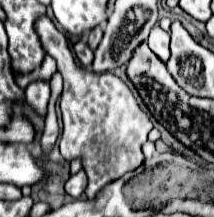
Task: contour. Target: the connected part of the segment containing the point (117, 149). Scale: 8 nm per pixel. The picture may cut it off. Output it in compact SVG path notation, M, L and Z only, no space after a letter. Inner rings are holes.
M38 16L34 26L40 36L42 48L52 54L52 58L58 62L58 72L64 76L64 90L60 96L64 128L58 142L62 158L84 160L84 170L88 174L86 196L94 198L98 190L104 188L108 182L124 176L130 170L136 170L144 162L140 146L146 142L146 136L152 130L152 120L146 112L142 112L130 88L118 76L110 72L96 74L80 68L70 50L68 38L54 26L48 16Z

